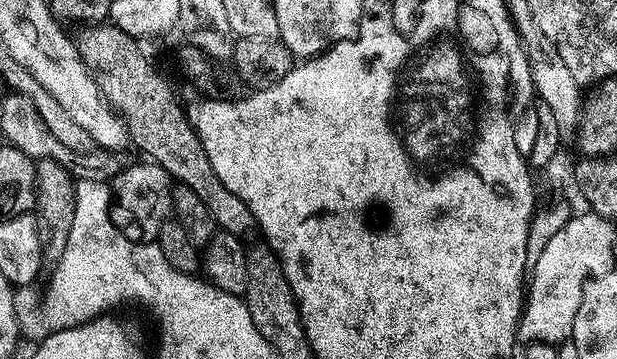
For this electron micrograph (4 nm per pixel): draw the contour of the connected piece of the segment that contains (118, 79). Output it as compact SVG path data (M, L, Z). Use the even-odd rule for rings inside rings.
M95 22L84 28L87 29L77 36L79 53L103 97L123 119L130 143L136 144L147 155L144 157L165 169L172 181L189 186L201 202L209 206L209 214L213 214L222 231L246 237L246 232L253 228L249 206L245 206L233 190L225 190L225 182L217 178L209 154L205 154L205 146L201 146L192 117L179 105L166 78L147 61L146 54L139 49L140 41L110 22Z

